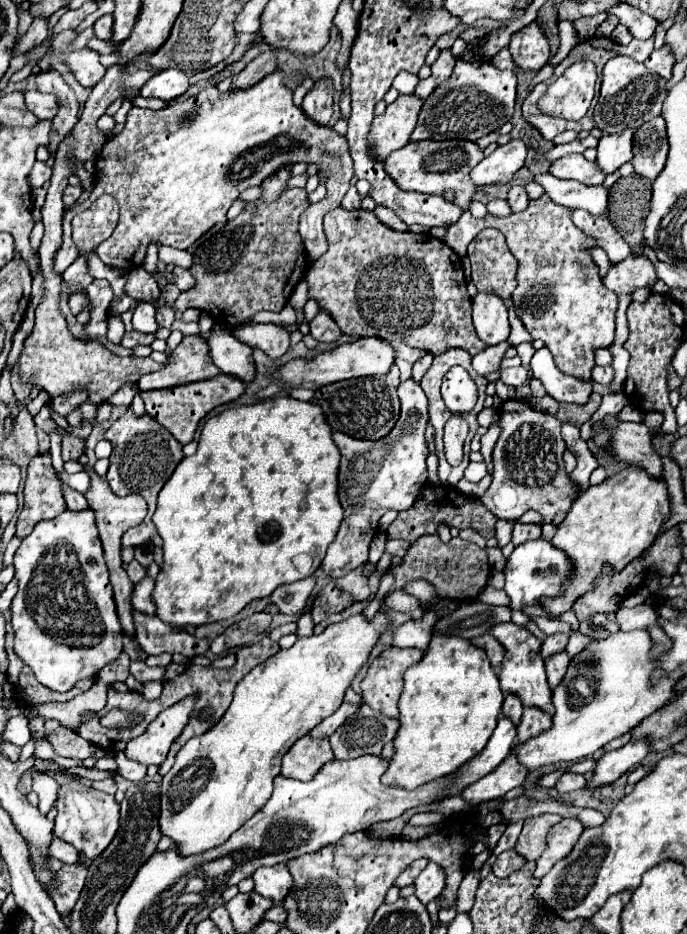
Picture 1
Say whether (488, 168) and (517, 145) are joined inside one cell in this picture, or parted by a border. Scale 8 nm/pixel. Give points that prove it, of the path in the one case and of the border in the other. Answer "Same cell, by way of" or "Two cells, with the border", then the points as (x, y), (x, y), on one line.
Same cell, by way of (503, 161)

